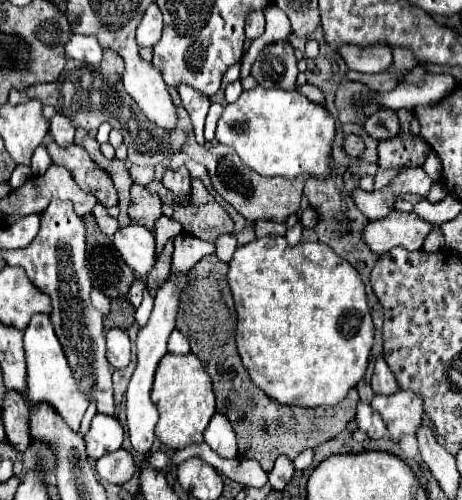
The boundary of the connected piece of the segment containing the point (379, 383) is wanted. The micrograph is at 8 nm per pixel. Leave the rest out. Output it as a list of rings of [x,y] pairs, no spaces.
[[[384,358],[376,360],[374,366],[374,376],[372,376],[372,390],[376,394],[394,394],[394,390],[398,390],[398,384],[394,380],[394,374],[390,372],[390,368],[386,366]]]

